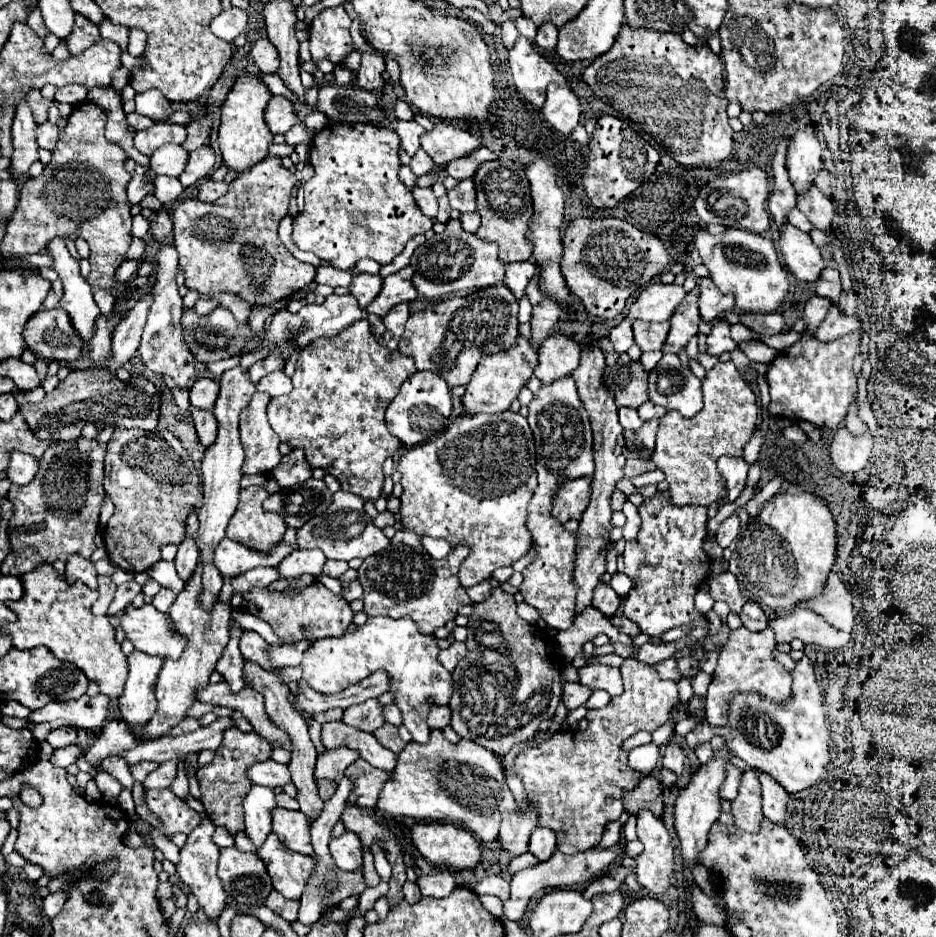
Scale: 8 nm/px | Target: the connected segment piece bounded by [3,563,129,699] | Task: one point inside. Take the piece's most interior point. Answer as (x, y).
(51, 613)

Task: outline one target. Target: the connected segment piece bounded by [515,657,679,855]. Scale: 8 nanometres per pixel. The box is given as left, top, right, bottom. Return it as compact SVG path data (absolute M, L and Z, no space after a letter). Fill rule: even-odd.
M629 657L621 665L621 675L623 675L623 685L625 685L623 695L613 697L601 709L587 711L587 721L589 721L587 731L579 731L579 729L557 731L549 741L545 741L539 747L533 747L533 749L523 749L515 759L515 771L523 779L525 791L537 795L539 825L551 827L557 833L561 833L561 831L565 833L563 841L557 841L557 849L567 855L581 853L589 847L595 847L601 841L601 835L603 835L607 823L617 821L623 813L623 803L621 803L623 791L633 789L641 779L641 773L637 773L629 767L627 753L621 751L621 743L639 731L653 733L659 725L663 725L669 719L669 711L679 703L677 683L663 681L657 675L657 671L647 663L641 663L641 661Z

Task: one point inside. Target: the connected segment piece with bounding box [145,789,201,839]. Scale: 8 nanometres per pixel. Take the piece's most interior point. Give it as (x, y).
(174, 812)

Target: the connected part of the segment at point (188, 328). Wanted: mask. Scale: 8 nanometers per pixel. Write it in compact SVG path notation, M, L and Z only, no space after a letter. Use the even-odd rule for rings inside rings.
M217 307L207 317L197 317L193 309L185 309L183 327L187 343L199 363L209 363L209 357L217 361L221 357L217 351L227 351L227 355L241 353L241 343L251 335L249 325L237 325L225 307Z

